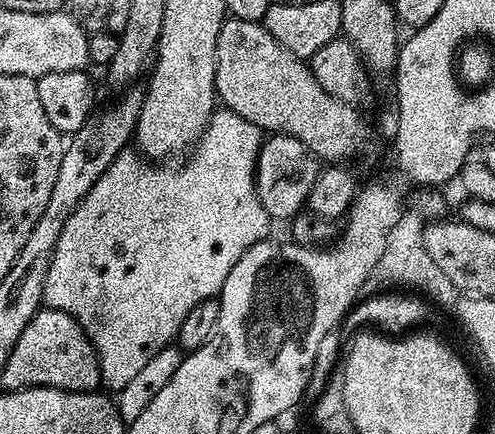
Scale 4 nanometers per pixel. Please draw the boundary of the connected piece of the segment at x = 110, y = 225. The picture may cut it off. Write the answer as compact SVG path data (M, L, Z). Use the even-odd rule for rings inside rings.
M218 110L215 111L214 115L210 117L210 125L205 128L202 132L202 137L198 140L198 143L194 145L192 151L181 161L182 168L166 168L170 166L163 166L158 162L147 162L137 151L127 150L125 152L120 153L115 160L112 162L112 166L108 166L108 170L104 170L104 174L100 174L100 178L96 182L96 186L92 186L92 190L88 190L88 194L81 200L81 202L76 206L74 210L72 210L72 214L68 218L68 222L64 222L64 230L60 230L60 238L56 242L56 246L54 247L54 253L52 254L52 258L50 259L50 269L48 270L48 274L46 275L46 281L44 282L44 290L42 291L42 298L47 308L55 308L56 310L60 310L64 314L68 314L72 319L77 322L82 329L84 330L84 334L87 338L92 342L92 346L96 350L96 354L98 355L98 365L100 366L100 370L102 371L102 384L105 387L113 388L113 390L119 390L124 386L128 385L128 382L132 380L133 377L145 365L147 365L148 360L152 359L158 351L162 351L165 348L171 347L172 341L177 337L178 327L182 325L184 322L184 318L188 318L188 312L192 310L194 306L200 306L200 302L204 302L205 300L213 300L215 297L219 295L222 291L222 287L224 286L224 282L228 278L228 274L232 270L232 266L236 266L236 262L240 262L240 258L245 254L247 250L249 250L252 246L256 246L257 244L263 243L267 239L266 231L272 227L272 221L268 213L264 210L264 206L260 202L260 198L258 197L258 191L256 190L256 186L254 185L254 171L256 170L256 166L258 165L258 155L260 154L260 150L262 149L262 141L264 139L264 133L261 128L257 128L252 122L248 122L247 120L241 120L238 115L229 110Z

